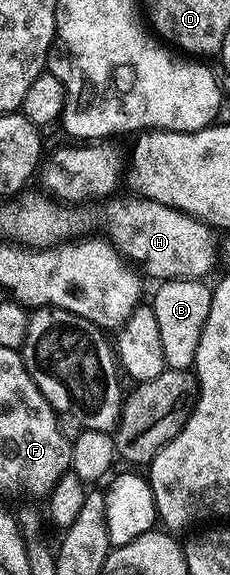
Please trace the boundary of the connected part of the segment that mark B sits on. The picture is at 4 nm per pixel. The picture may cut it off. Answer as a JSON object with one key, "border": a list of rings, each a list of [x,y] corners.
{"border":[[[166,279],[159,284],[156,296],[150,299],[154,309],[154,317],[158,317],[158,333],[162,337],[162,353],[165,368],[174,371],[187,371],[195,364],[198,341],[202,337],[202,329],[206,325],[206,317],[210,317],[210,301],[212,287],[204,279]]]}

